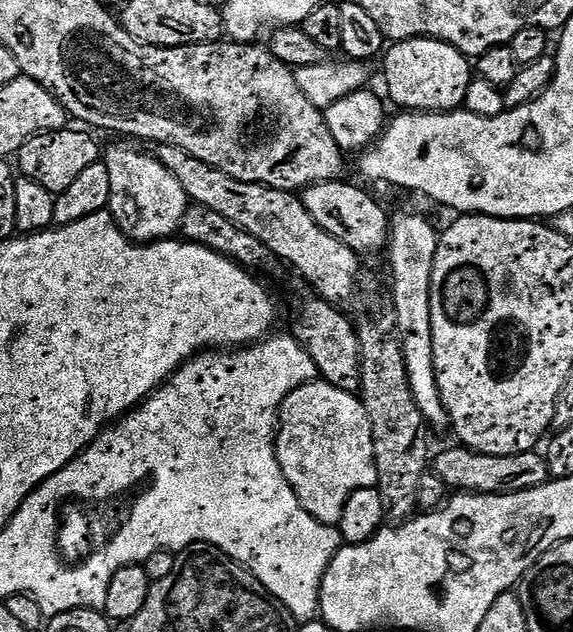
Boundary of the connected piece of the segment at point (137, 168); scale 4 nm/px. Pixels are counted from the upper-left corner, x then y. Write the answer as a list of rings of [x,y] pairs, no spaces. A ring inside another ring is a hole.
[[[114,145],[107,153],[105,150],[104,160],[108,167],[110,184],[108,212],[118,230],[135,243],[173,238],[181,230],[182,215],[188,204],[180,181],[164,167],[153,152],[141,153],[138,149]]]

